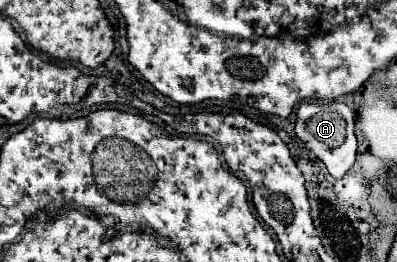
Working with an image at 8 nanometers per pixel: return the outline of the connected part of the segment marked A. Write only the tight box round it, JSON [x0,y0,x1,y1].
[295,102,357,178]

